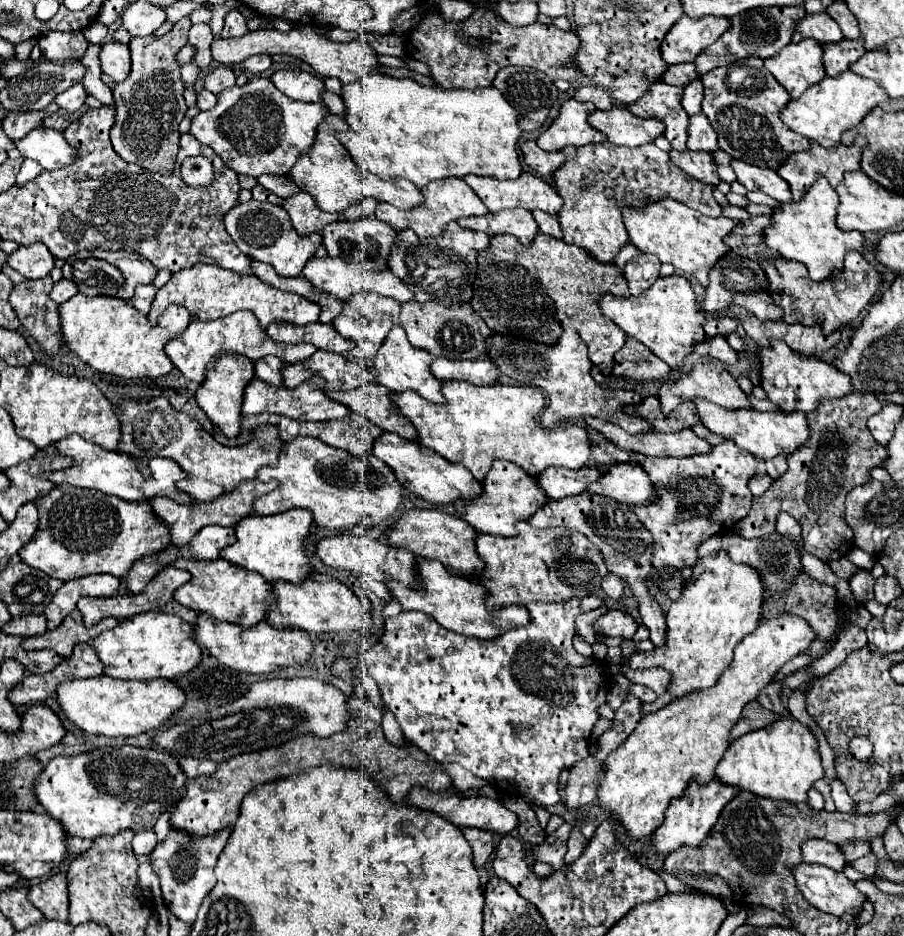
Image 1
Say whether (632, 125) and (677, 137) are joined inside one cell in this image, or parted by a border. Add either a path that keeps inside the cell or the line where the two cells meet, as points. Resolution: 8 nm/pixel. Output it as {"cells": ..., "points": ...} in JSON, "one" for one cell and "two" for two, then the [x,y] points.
{"cells":"two","points":[[628,107],[628,110],[634,116],[655,118],[664,122],[664,135]]}

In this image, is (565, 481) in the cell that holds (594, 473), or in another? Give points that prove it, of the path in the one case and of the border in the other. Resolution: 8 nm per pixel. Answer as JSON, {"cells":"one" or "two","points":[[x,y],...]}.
{"cells":"one","points":[[576,485]]}

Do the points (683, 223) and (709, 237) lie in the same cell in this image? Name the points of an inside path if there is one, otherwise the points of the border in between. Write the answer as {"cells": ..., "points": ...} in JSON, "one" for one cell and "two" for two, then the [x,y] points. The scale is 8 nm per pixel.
{"cells":"one","points":[[696,233]]}

